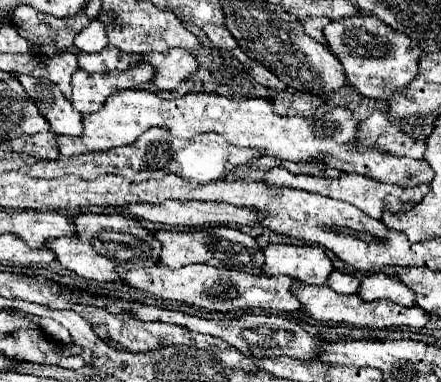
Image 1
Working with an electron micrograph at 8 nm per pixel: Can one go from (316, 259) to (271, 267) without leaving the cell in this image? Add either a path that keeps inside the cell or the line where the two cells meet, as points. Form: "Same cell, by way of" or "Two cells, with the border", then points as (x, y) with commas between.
Same cell, by way of (302, 261)

